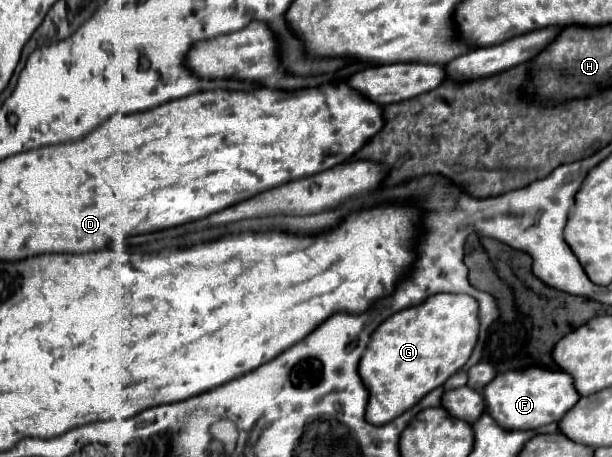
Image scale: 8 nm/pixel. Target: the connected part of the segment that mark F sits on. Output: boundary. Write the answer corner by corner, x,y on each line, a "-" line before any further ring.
527,367
501,373
483,389
483,397
493,419
505,429
537,429
561,421
565,413
581,399
569,373
551,371
545,367

